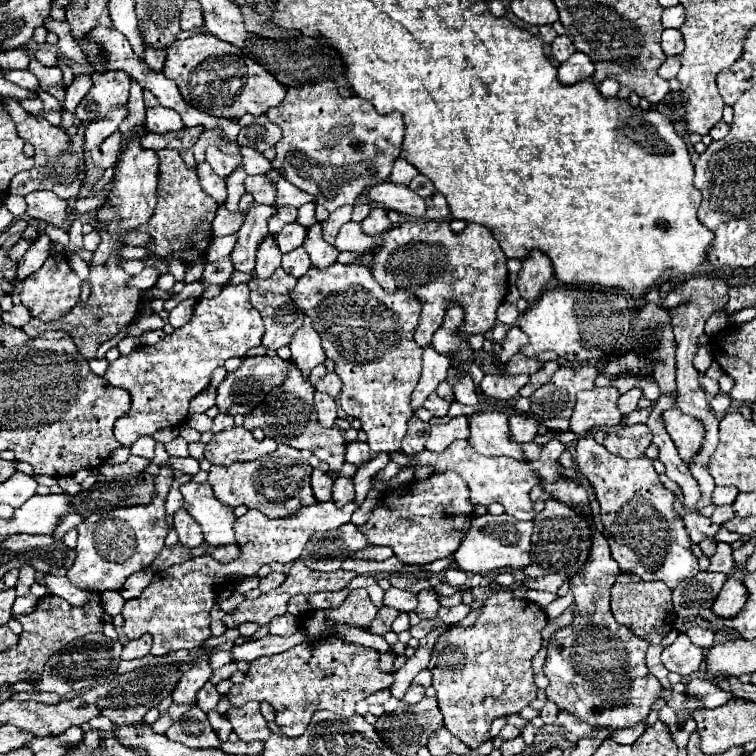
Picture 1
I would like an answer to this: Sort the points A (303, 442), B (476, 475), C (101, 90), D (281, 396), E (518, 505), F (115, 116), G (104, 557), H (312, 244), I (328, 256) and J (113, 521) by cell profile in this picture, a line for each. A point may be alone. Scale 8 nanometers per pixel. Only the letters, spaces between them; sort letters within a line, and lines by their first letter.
A D
B E
C
F
G J
H I

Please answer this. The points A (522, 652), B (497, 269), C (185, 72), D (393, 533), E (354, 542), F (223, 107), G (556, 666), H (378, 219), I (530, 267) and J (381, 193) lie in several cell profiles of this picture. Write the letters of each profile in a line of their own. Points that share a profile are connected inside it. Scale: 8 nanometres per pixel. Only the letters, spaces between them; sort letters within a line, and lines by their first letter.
A
B
C F
D
E
G
H
I
J

